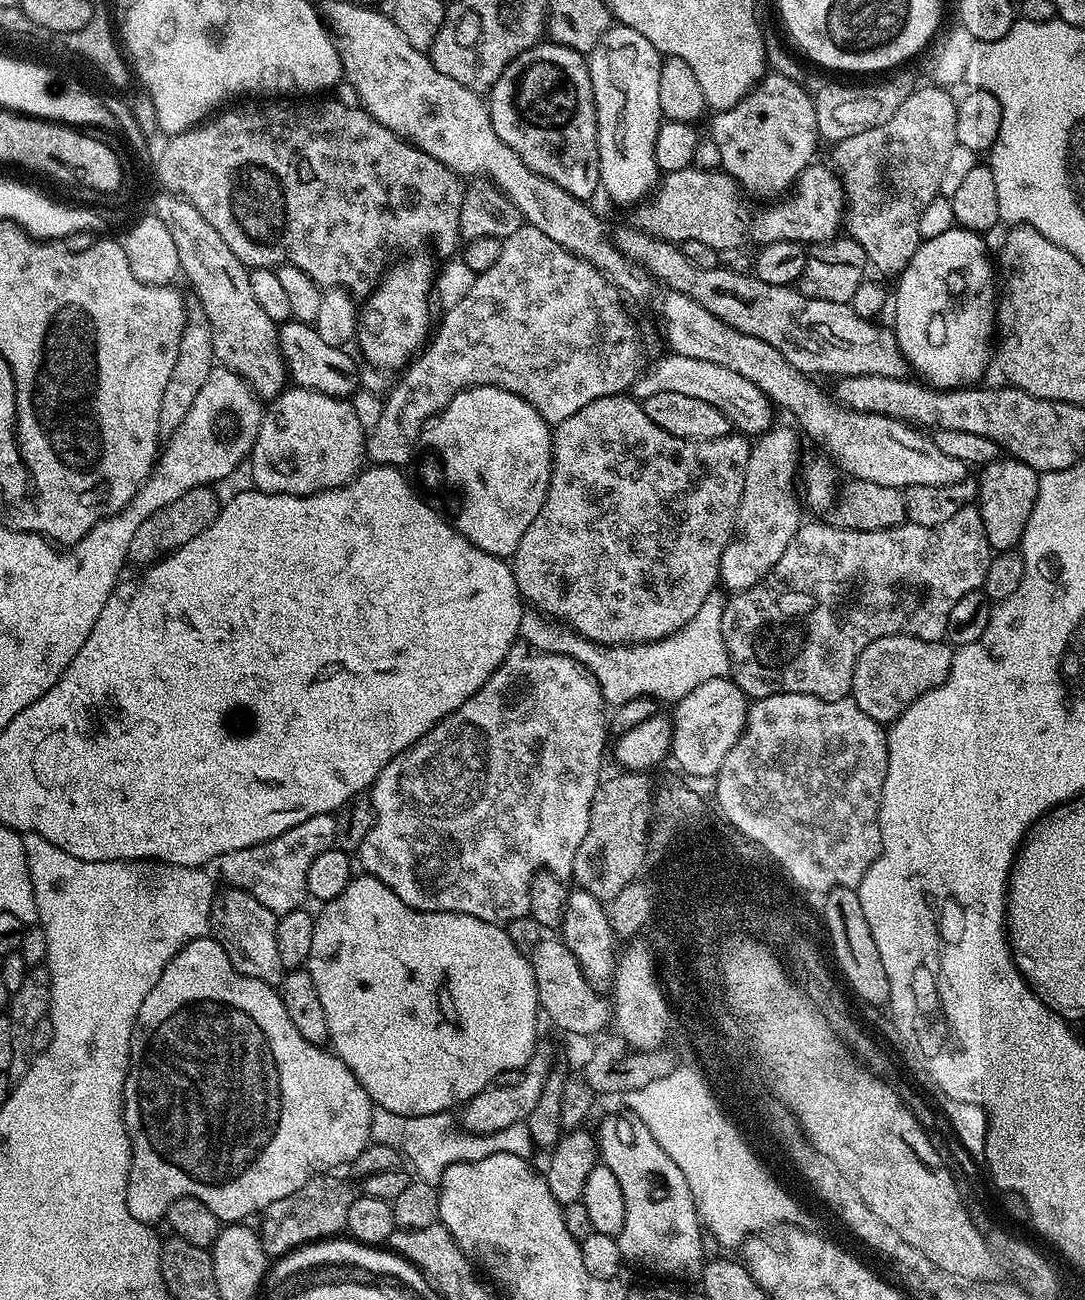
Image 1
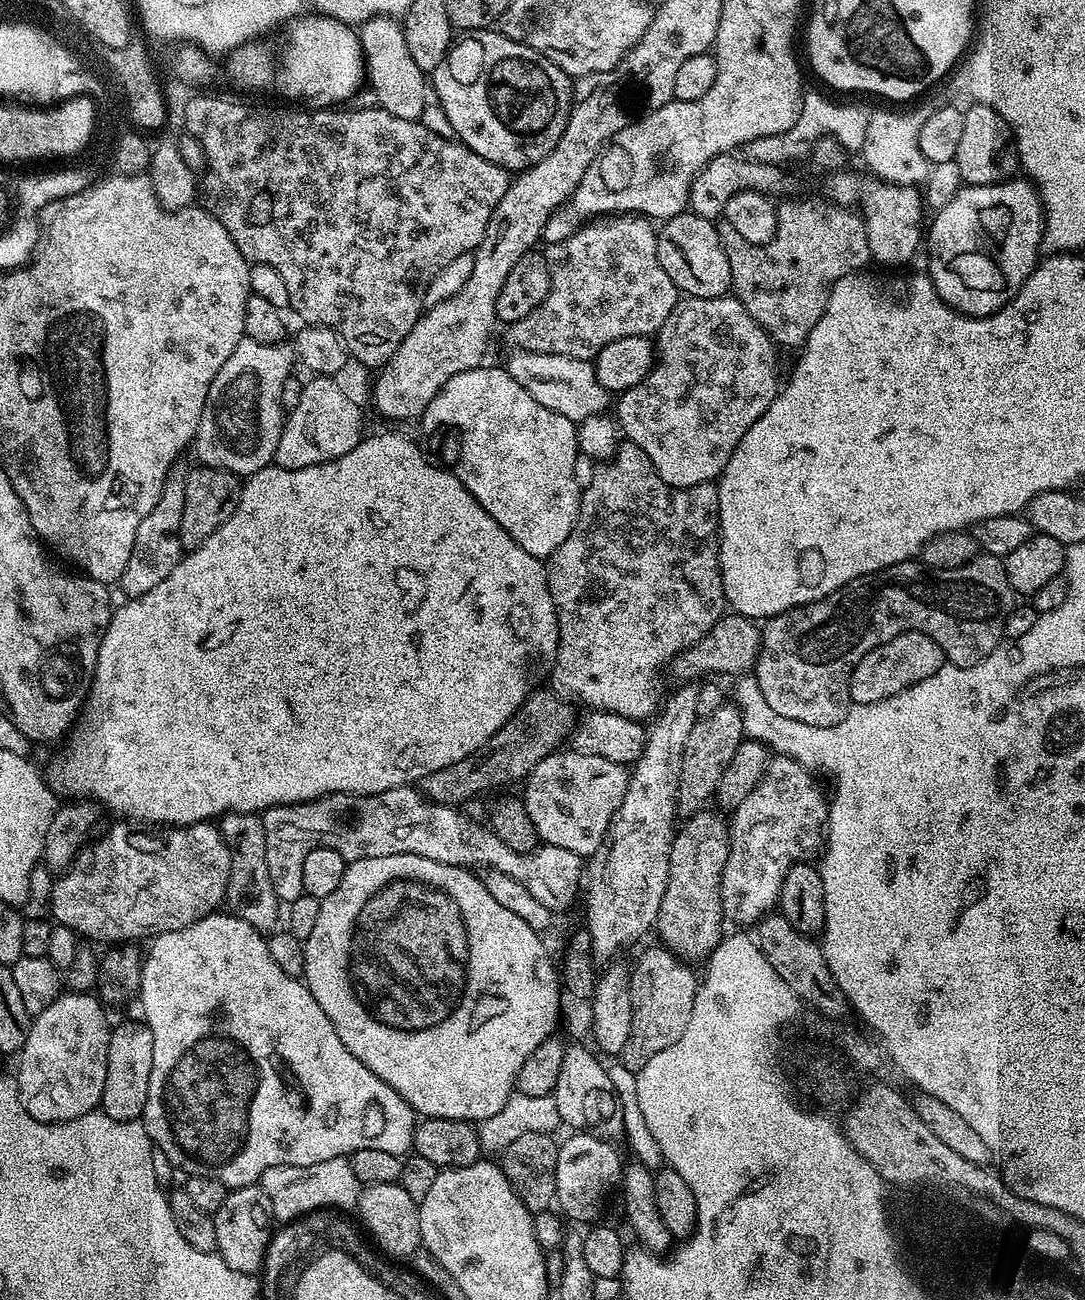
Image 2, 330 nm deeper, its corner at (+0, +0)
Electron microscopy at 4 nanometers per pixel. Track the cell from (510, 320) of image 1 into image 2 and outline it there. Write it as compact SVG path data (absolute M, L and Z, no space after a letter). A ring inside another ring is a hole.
M612 214L599 222L588 222L575 234L557 244L548 244L546 259L552 269L552 289L529 316L514 322L507 329L516 348L542 354L562 354L579 360L592 360L610 342L627 336L647 336L659 333L670 318L678 299L678 289L670 274L662 270L656 253L656 233L653 221L639 214Z

